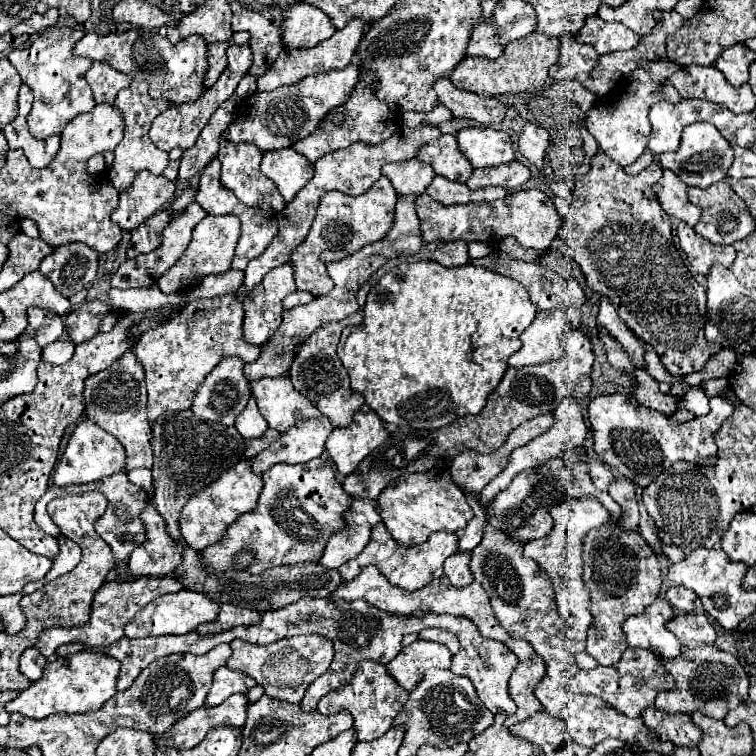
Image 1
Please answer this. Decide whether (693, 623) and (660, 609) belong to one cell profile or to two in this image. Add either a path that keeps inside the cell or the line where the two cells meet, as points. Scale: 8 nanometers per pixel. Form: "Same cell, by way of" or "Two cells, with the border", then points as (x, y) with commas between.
Two cells, with the border (664, 665), (681, 653), (679, 639), (666, 626), (667, 622), (678, 613)

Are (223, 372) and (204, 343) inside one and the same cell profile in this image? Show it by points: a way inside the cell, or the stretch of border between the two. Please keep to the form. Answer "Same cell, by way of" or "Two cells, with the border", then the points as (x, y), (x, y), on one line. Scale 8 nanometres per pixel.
Two cells, with the border (191, 409), (201, 382), (221, 361), (221, 358), (227, 356), (239, 357), (246, 363)

